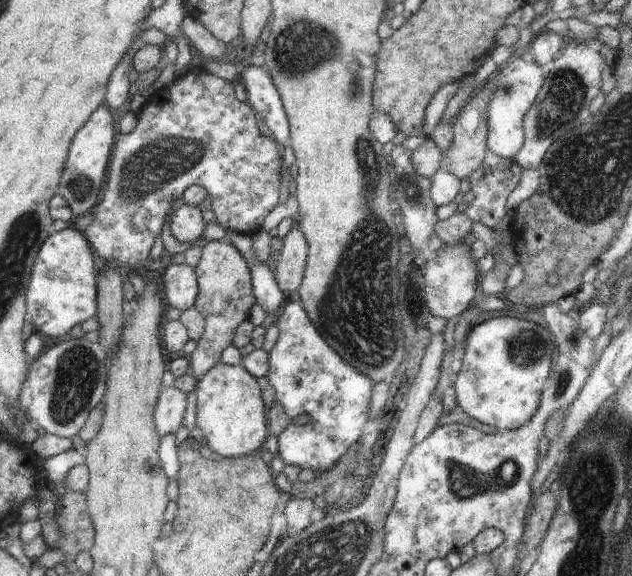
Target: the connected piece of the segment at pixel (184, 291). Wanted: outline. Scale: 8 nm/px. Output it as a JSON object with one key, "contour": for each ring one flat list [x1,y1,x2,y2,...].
{"contour":[[187,264,167,267,162,275,163,296,167,306,188,310,195,306,199,286,196,273]]}

